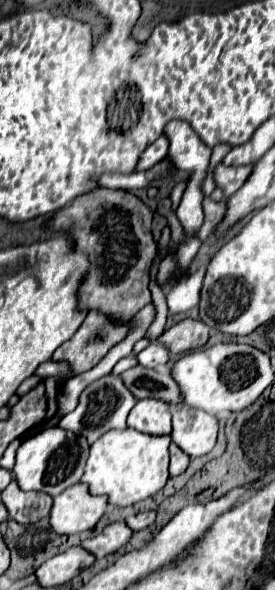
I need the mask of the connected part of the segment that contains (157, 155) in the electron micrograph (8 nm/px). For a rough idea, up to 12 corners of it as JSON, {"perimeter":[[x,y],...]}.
{"perimeter":[[168,137],[156,139],[142,155],[136,171],[150,169],[168,151]]}

